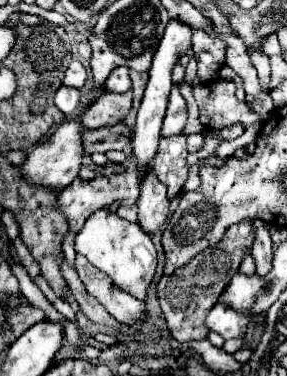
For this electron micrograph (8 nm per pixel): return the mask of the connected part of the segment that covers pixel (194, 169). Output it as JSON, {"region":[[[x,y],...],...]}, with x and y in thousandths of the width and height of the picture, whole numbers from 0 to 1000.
{"region":[[[669,439],[659,444],[659,481],[652,492],[641,492],[634,505],[617,521],[638,521],[652,508],[672,508],[672,503],[690,503],[697,492],[697,465],[690,452],[690,439]]]}

